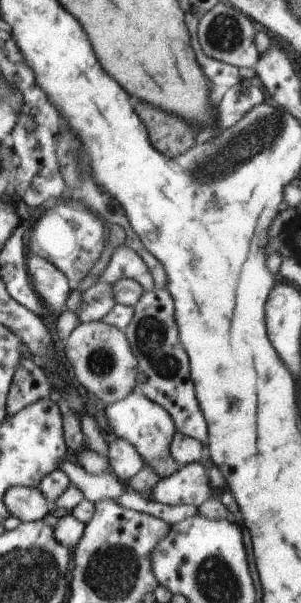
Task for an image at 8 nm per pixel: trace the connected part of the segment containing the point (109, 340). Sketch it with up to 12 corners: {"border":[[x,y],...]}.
{"border":[[99,320],[65,341],[83,392],[110,404],[136,390],[124,331]]}

